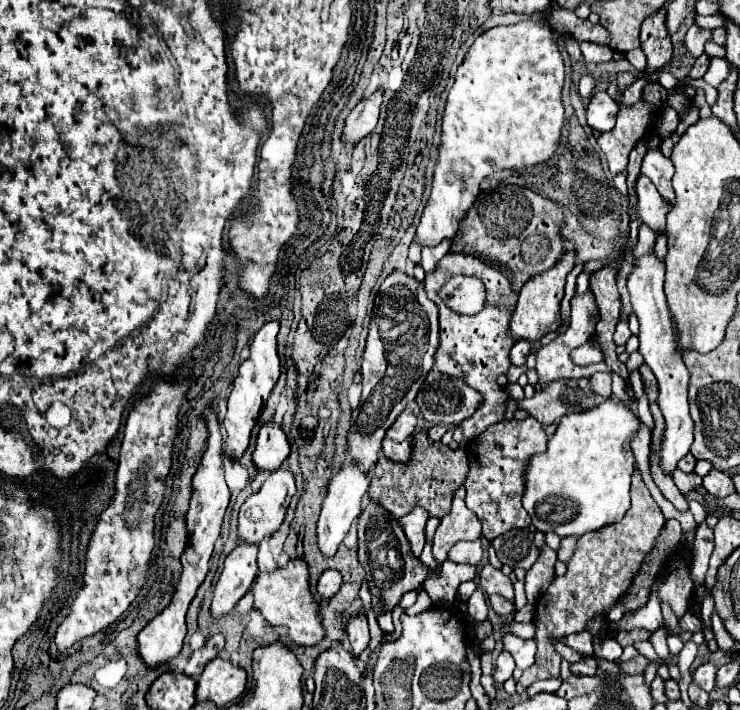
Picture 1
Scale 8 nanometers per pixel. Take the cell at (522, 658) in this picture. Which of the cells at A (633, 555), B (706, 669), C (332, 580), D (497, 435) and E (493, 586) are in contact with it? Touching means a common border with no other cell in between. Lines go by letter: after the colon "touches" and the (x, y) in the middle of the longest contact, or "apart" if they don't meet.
A: touches (534, 656)
B: apart
C: apart
D: apart
E: apart

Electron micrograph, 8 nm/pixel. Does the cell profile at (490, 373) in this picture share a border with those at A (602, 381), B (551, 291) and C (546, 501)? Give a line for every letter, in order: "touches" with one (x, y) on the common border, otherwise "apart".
A: apart
B: touches (510, 317)
C: apart

